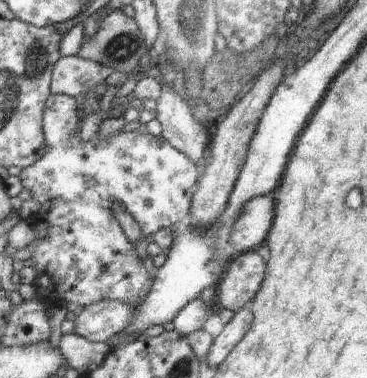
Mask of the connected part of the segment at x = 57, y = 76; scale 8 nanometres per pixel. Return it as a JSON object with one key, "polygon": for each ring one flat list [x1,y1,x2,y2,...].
{"polygon":[[62,56,52,75,53,94,77,98,85,93,94,93,98,101,101,101,97,87,103,85,113,72,111,67,105,67,96,61,77,56]]}

